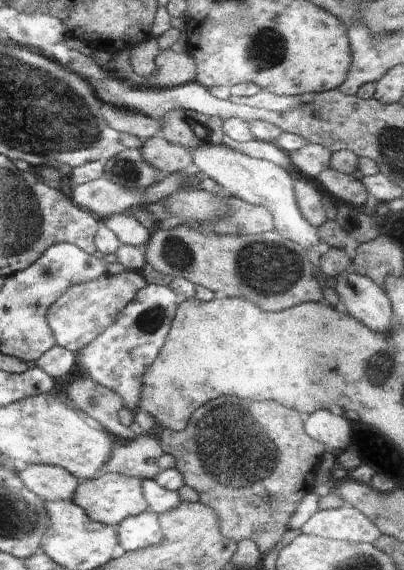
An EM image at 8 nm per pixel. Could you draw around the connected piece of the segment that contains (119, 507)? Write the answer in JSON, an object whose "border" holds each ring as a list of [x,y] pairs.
{"border":[[[101,472],[99,476],[81,482],[71,501],[80,506],[91,520],[115,527],[121,524],[124,518],[139,514],[148,507],[143,498],[140,480],[119,473]]]}

